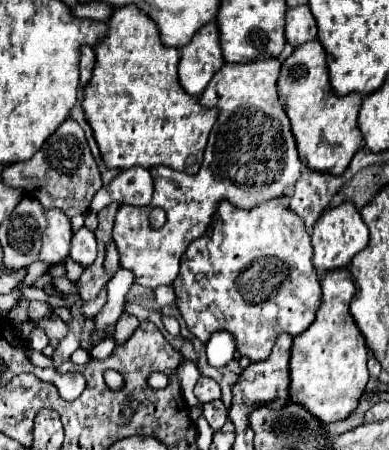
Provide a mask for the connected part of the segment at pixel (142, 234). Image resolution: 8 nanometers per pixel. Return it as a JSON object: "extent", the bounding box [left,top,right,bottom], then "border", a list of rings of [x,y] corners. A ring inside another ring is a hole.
{"extent":[113,59,301,289],"border":[[[277,59],[267,61],[253,61],[253,63],[225,63],[209,81],[203,95],[199,97],[199,103],[203,107],[215,107],[219,109],[217,123],[213,125],[213,131],[209,135],[209,143],[205,147],[205,157],[201,163],[201,169],[197,175],[185,175],[177,173],[167,167],[153,167],[153,199],[145,207],[133,207],[133,205],[121,205],[115,227],[113,227],[113,241],[119,249],[119,267],[133,273],[135,283],[143,287],[157,289],[161,285],[171,285],[179,273],[179,261],[191,241],[199,239],[207,227],[213,221],[215,207],[219,201],[229,201],[231,205],[239,209],[253,209],[259,203],[283,197],[285,189],[289,185],[295,185],[301,177],[301,161],[295,151],[295,137],[291,133],[289,119],[279,103],[277,95],[277,77],[279,77],[281,63]],[[161,207],[167,213],[167,223],[161,229],[153,229],[149,225],[149,213],[151,209]]]}

